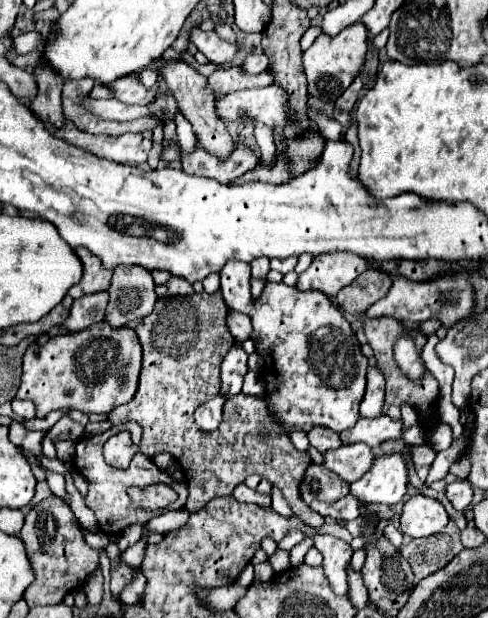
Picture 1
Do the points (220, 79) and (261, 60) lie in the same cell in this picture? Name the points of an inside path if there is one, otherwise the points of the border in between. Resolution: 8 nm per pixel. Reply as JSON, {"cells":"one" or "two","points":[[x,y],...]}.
{"cells":"two","points":[[240,65],[241,70],[243,70],[243,72],[247,72],[247,74],[254,75],[261,74],[261,72],[265,72],[265,70],[269,69]]}

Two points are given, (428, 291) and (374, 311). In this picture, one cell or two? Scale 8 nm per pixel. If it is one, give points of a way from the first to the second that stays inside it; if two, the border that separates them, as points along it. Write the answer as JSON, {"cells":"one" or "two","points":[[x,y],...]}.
{"cells":"one","points":[[401,296]]}

